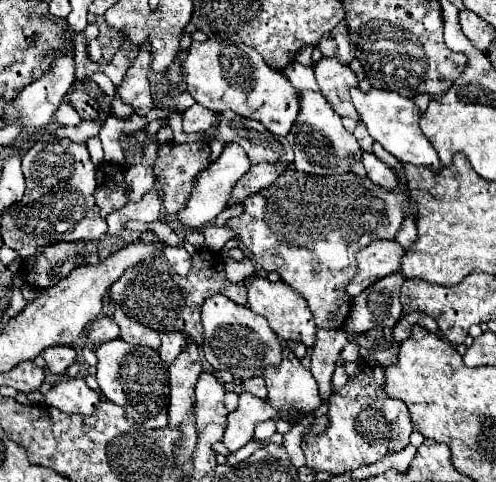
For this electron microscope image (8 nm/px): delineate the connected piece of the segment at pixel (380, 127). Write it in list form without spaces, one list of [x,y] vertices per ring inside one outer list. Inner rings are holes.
[[[351,89],[351,99],[355,109],[361,115],[361,121],[367,125],[369,135],[381,143],[391,155],[395,155],[401,163],[413,163],[413,165],[425,165],[431,169],[431,173],[439,173],[441,163],[427,141],[427,137],[419,129],[419,117],[421,111],[413,103],[413,99],[401,97],[399,93],[393,91],[381,91],[381,89],[371,89],[369,93],[363,93],[361,89]]]

